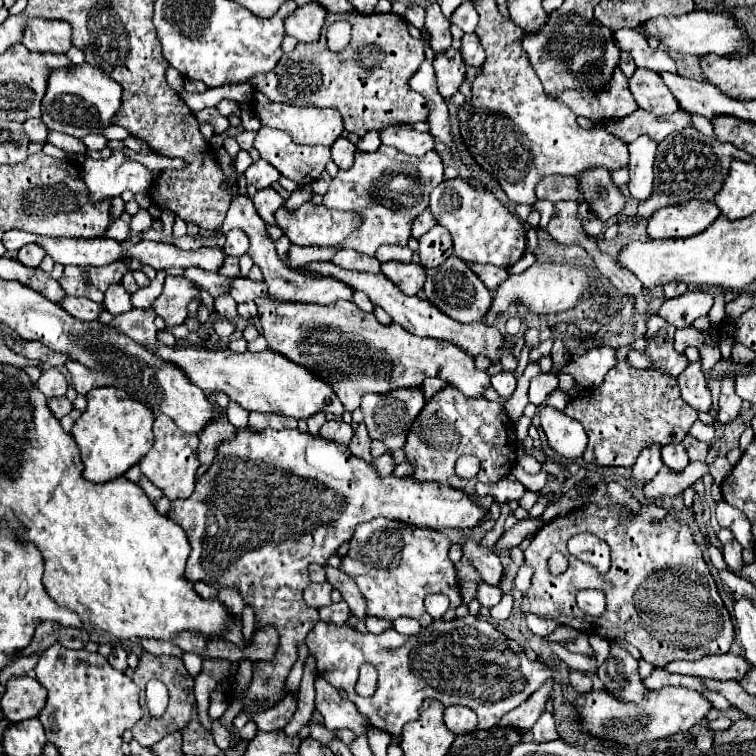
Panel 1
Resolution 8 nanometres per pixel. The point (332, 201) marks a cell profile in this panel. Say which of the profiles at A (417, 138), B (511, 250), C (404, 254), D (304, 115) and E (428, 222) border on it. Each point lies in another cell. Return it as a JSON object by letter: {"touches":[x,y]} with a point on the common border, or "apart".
{"A":{"touches":[405,152]},"B":{"touches":[432,190]},"C":{"touches":[388,244]},"D":"apart","E":{"touches":[414,218]}}

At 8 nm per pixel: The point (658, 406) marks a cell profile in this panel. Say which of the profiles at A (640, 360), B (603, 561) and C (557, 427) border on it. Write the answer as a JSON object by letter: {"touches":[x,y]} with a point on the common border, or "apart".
{"A":{"touches":[636,368]},"B":"apart","C":{"touches":[583,428]}}

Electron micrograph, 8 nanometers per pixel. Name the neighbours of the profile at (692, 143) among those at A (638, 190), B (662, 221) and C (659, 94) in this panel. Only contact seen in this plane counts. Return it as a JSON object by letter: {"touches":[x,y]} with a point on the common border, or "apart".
{"A":{"touches":[652,175]},"B":{"touches":[679,203]},"C":"apart"}

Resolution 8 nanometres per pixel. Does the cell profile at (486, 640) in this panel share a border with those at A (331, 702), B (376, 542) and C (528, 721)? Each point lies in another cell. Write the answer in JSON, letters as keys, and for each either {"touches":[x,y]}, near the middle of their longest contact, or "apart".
{"A":{"touches":[357,710]},"B":{"touches":[448,620]},"C":{"touches":[522,702]}}

